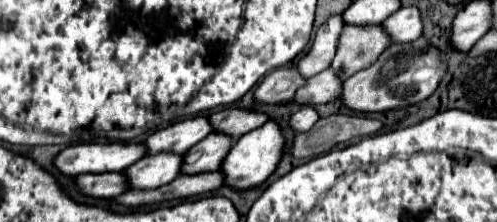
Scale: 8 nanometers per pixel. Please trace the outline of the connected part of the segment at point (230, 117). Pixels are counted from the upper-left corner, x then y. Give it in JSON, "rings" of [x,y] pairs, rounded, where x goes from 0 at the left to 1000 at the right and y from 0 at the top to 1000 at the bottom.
{"rings":[[[457,482],[449,500],[437,500],[421,527],[425,563],[441,599],[461,599],[469,626],[481,626],[485,608],[525,572],[533,545],[541,545],[541,518],[529,500],[509,491],[481,491],[481,482]]]}

